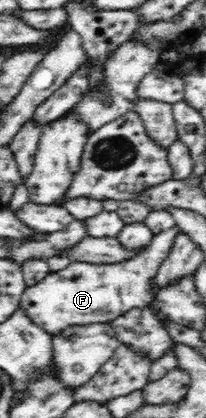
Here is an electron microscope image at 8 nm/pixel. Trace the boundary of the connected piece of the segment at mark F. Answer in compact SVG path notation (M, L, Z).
M176 225L152 237L150 243L141 248L134 257L115 264L92 264L72 262L33 287L27 287L20 299L20 308L46 333L56 335L70 325L90 323L108 324L136 307L149 307L153 301L153 283L162 261L174 245L181 229Z

